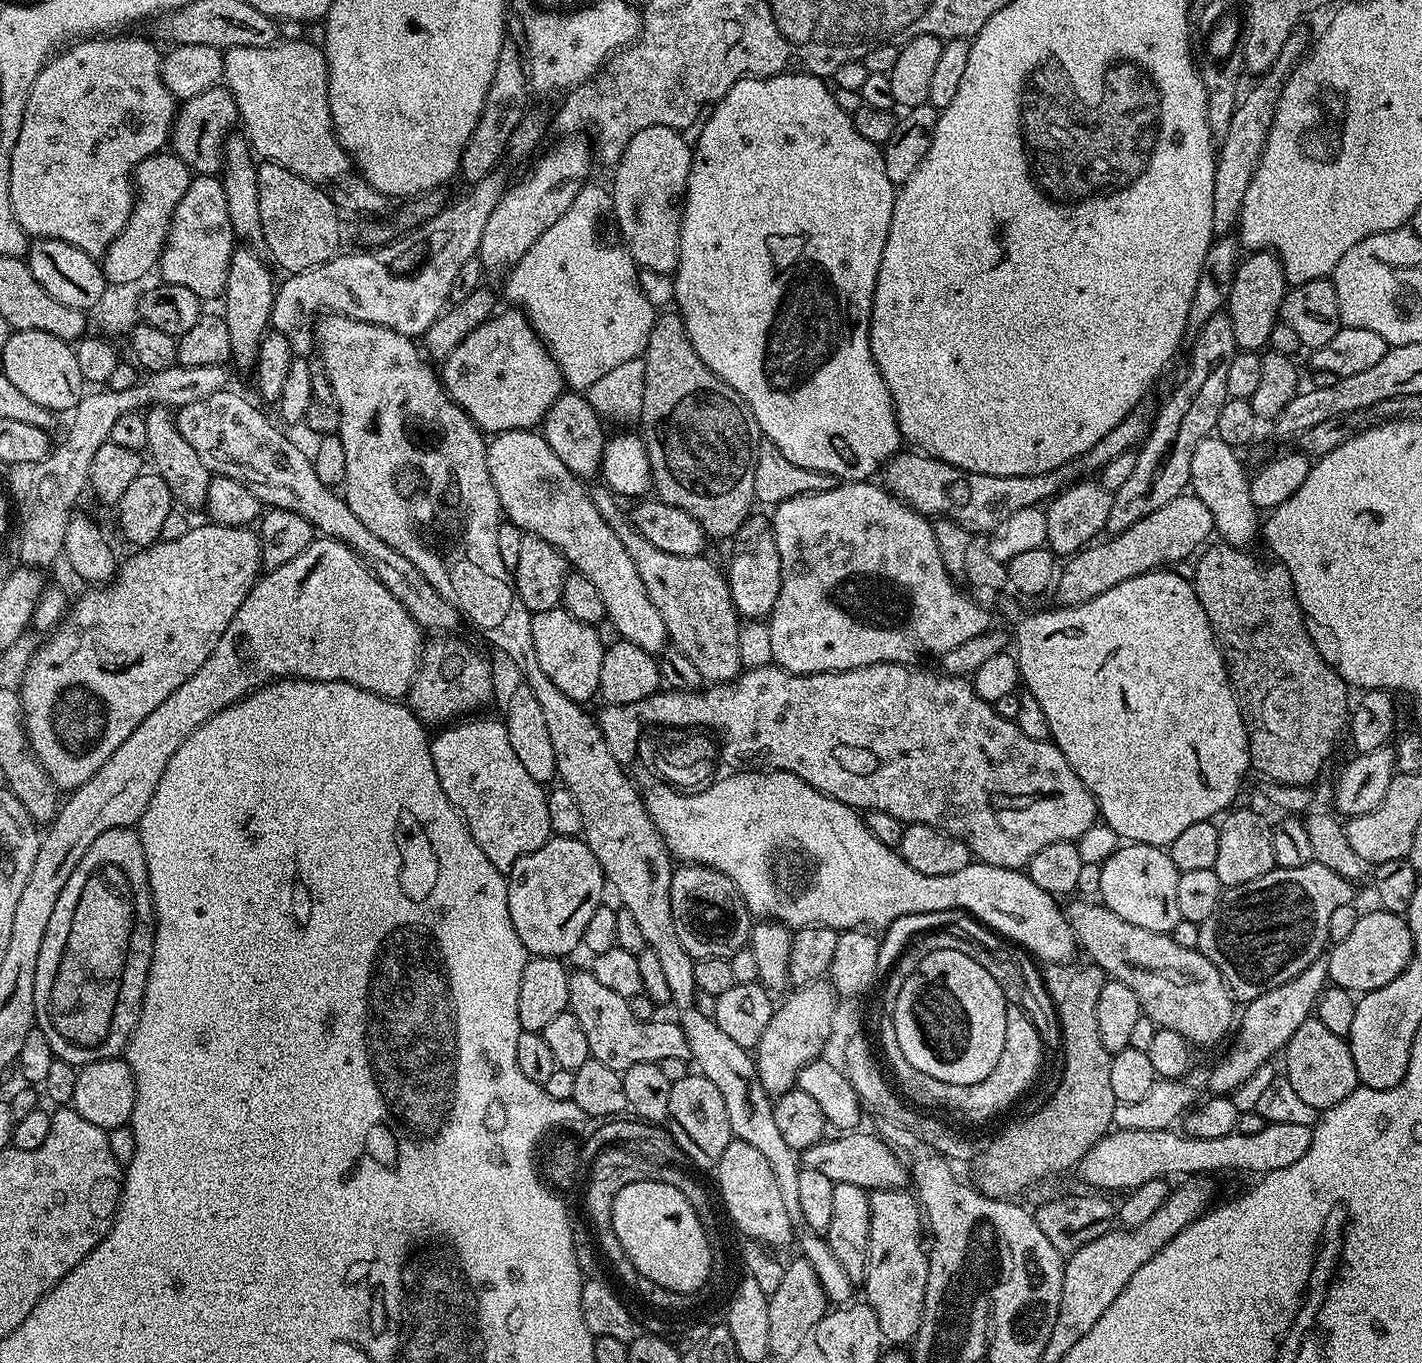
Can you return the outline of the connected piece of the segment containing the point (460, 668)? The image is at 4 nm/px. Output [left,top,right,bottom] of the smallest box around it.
[406,634,492,725]

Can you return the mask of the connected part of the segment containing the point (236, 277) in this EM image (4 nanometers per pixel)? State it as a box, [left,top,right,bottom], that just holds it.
[222,246,277,370]

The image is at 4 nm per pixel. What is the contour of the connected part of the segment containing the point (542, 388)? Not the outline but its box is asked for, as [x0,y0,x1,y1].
[442,306,565,434]

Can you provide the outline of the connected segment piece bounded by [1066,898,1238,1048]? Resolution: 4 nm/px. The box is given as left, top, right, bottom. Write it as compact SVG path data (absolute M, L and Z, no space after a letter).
M1076 898L1072 905L1067 905L1066 915L1083 955L1085 952L1089 956L1087 959L1100 967L1108 978L1126 982L1126 986L1130 986L1130 990L1138 994L1141 1013L1150 1017L1157 1028L1174 1030L1174 1034L1188 1041L1189 1045L1201 1044L1204 1048L1218 1043L1224 1035L1227 1037L1233 1031L1234 1021L1238 1016L1237 1001L1214 962L1210 962L1210 958L1206 958L1199 950L1178 946L1178 942L1174 942L1171 935L1142 930L1142 926L1134 926L1134 922L1118 918L1118 914L1105 908L1103 903L1093 902L1088 898Z

